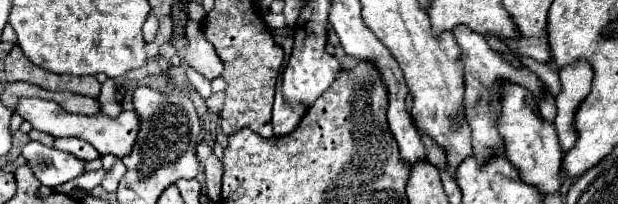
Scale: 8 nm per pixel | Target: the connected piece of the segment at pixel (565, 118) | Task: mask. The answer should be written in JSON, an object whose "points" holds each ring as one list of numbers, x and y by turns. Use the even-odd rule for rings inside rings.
{"points":[[580,59,572,65,562,67,560,81,562,81,562,93,556,99,558,105,558,117,554,121,554,129,558,133,560,149,562,153,570,151,578,139,578,133,574,131,574,115,584,97,590,93,594,71,586,59]]}

